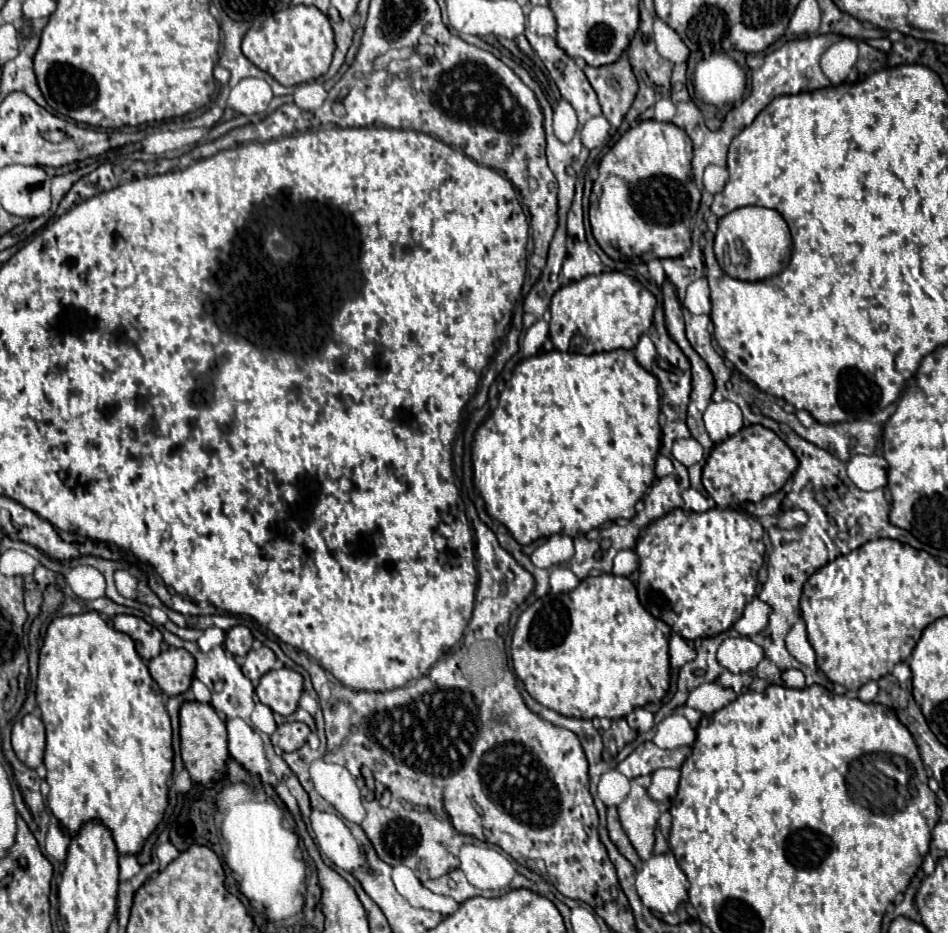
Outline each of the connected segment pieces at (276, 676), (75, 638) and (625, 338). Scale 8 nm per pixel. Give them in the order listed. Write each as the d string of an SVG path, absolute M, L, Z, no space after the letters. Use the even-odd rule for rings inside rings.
M282 667L278 671L268 671L260 679L256 687L256 695L260 703L268 705L274 713L288 717L298 709L302 689L304 689L302 675Z
M98 611L52 619L40 647L36 703L46 725L44 765L50 785L46 799L52 815L70 835L76 835L82 823L98 819L112 831L118 853L138 855L168 805L172 727L162 691L150 677L146 661L138 655L134 641L126 633L110 627Z
M600 273L574 281L552 295L550 339L560 351L598 353L634 349L640 335L652 325L656 298L642 283L624 273Z

